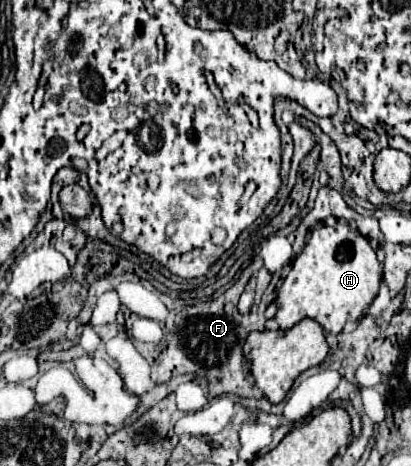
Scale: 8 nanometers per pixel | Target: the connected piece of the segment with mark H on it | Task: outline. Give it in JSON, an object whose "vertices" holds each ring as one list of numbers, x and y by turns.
{"vertices":[[341,221,337,225,323,225,311,231,303,251,295,257,289,275,277,291,275,321,281,329,291,329,301,319,315,319,327,333,339,333,347,321,363,317,379,291,383,265,377,261,369,241]]}

